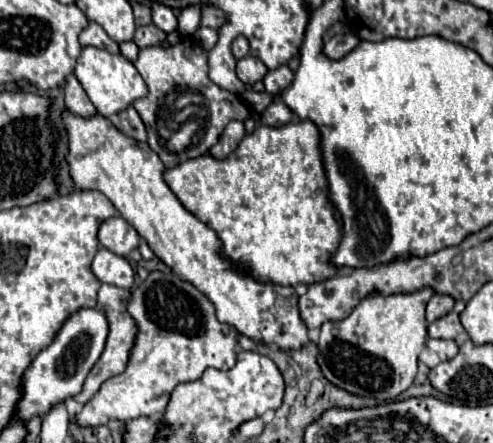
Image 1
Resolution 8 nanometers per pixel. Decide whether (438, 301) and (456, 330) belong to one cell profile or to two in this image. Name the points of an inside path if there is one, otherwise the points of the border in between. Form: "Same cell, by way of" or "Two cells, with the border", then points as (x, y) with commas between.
Two cells, with the border (429, 323), (435, 322), (436, 320), (438, 320), (438, 318), (442, 318), (442, 316), (445, 316), (446, 314), (449, 314), (451, 311), (453, 311)

